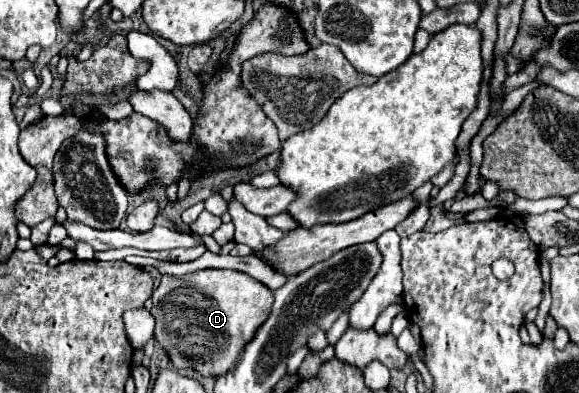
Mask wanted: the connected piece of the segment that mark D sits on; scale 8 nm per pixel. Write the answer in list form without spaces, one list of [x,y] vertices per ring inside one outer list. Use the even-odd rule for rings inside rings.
[[[199,270],[183,278],[163,276],[153,292],[151,314],[155,318],[155,340],[165,348],[175,368],[193,368],[203,376],[219,376],[235,366],[237,354],[267,320],[273,304],[273,292],[259,280],[237,270]]]

